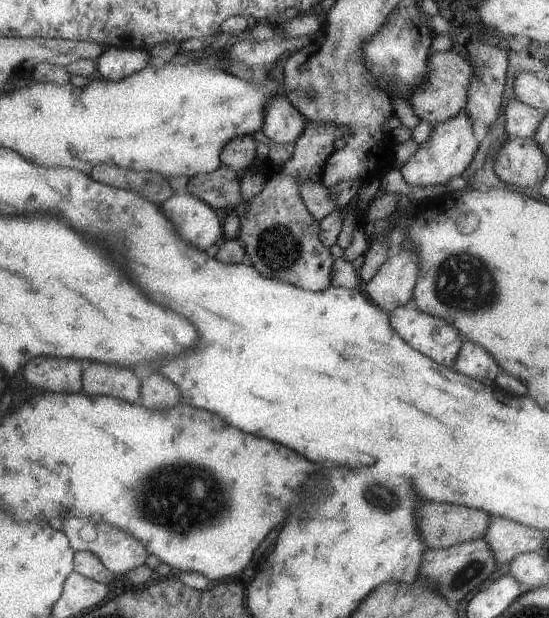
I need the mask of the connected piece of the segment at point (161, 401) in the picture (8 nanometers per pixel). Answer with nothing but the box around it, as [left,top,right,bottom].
[140,374,179,410]

